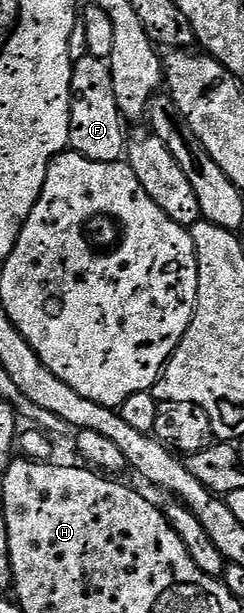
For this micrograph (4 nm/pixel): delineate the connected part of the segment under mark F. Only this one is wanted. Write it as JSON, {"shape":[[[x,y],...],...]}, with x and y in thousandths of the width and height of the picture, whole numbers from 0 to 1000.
{"shape":[[[361,91],[303,101],[291,114],[287,241],[385,263],[488,263],[529,241],[529,222],[504,212],[504,197],[512,191],[480,168],[451,98]]]}

